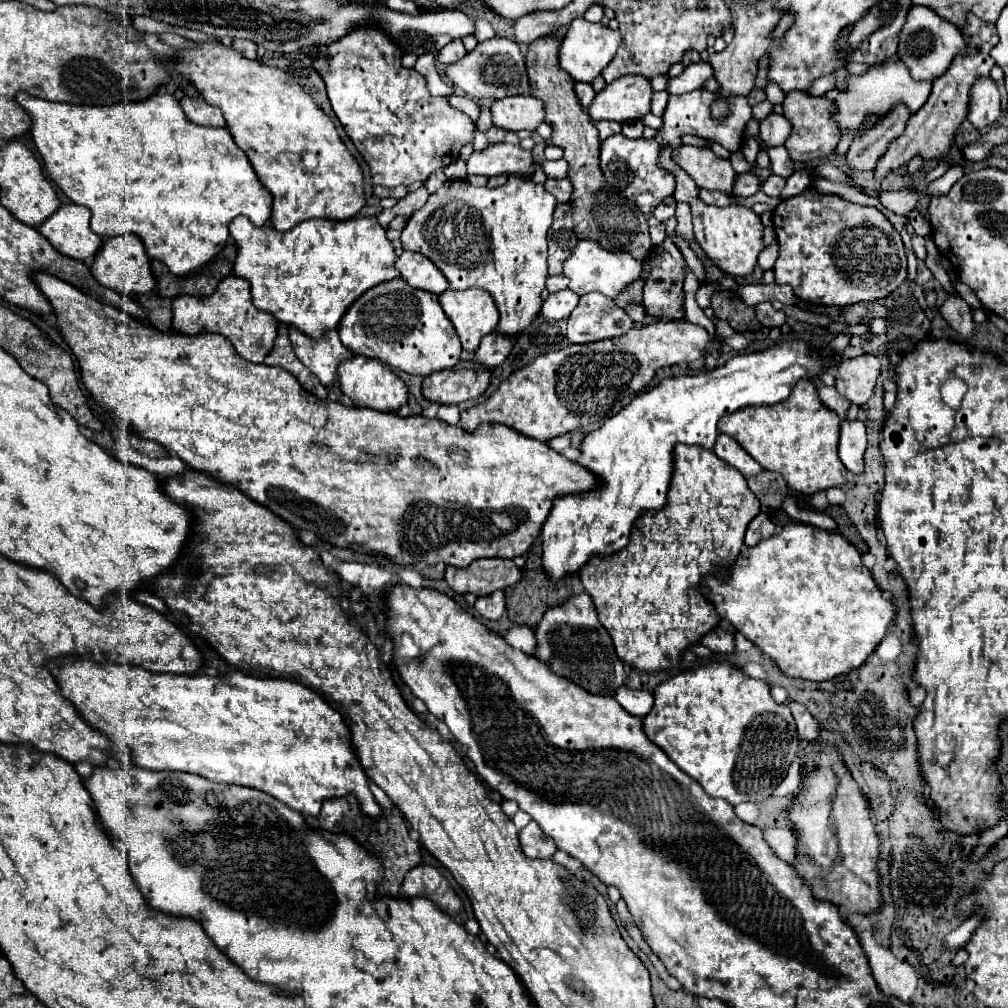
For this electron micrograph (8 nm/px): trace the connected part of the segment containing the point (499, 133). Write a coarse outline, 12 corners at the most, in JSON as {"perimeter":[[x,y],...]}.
{"perimeter":[[490,127],[486,135],[490,143],[518,143],[518,135]]}

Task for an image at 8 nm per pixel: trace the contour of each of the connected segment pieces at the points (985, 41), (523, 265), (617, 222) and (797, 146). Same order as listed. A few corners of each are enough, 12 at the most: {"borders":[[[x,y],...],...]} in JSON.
{"borders":[[[970,15],[968,55],[932,83],[926,105],[876,163],[876,179],[914,155],[948,151],[968,89],[996,65],[996,27]],[[448,181],[402,229],[498,331],[540,313],[556,197]],[[558,35],[526,49],[530,93],[564,149],[580,239],[644,261],[648,219],[602,205],[600,139],[558,67]],[[790,91],[784,115],[792,161],[830,155],[840,131],[830,99]]]}

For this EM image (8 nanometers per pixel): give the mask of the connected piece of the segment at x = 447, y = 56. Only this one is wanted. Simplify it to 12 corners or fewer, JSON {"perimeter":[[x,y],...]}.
{"perimeter":[[452,41],[438,51],[440,63],[462,59],[466,49],[462,41]]}

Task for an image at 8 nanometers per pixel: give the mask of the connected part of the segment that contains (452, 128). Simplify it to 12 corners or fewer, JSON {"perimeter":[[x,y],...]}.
{"perimeter":[[378,23],[310,57],[382,187],[458,159],[474,123]]}

